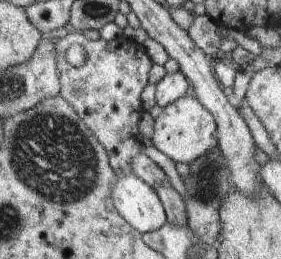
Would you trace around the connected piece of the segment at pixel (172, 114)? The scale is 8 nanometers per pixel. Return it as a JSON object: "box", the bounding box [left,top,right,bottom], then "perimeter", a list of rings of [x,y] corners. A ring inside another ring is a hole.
{"box":[151,93,217,164],"perimeter":[[[189,93],[162,109],[162,113],[154,119],[151,140],[156,149],[175,163],[188,164],[206,155],[210,149],[217,147],[216,123],[202,103],[192,93]]]}

